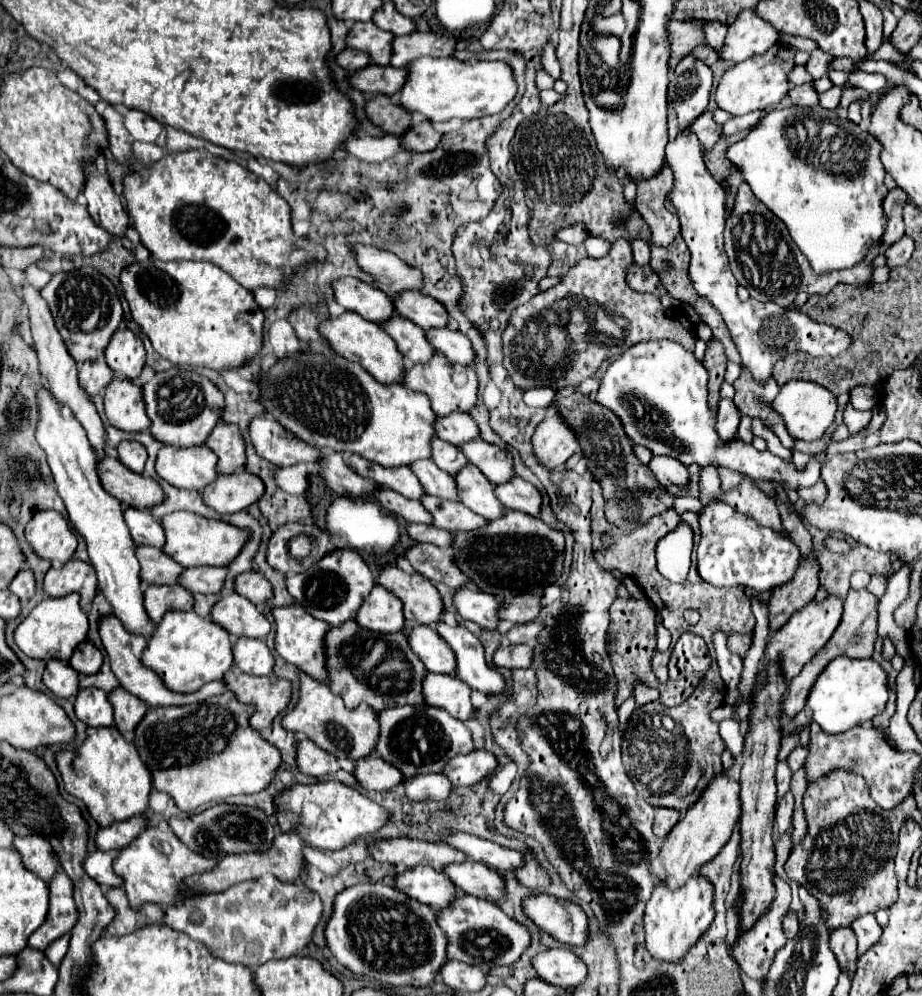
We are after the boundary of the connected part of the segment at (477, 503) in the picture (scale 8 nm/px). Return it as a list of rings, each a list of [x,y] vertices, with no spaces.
[[[466,464],[454,480],[458,482],[458,496],[464,506],[472,512],[484,516],[486,520],[494,520],[502,516],[502,504],[494,496],[494,484],[486,480],[482,472],[474,464]]]

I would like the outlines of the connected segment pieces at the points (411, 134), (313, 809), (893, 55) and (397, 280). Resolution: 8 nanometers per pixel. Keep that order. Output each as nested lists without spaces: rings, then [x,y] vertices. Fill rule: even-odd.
[[[412,114],[412,126],[400,136],[400,144],[408,152],[430,152],[438,146],[442,134],[422,114]]]
[[[316,782],[316,784],[294,784],[286,792],[274,798],[276,822],[282,832],[298,832],[308,846],[320,850],[338,850],[356,838],[366,838],[380,830],[388,820],[388,812],[362,796],[356,788],[344,786],[342,782]]]
[[[882,42],[878,52],[874,52],[870,58],[880,58],[880,60],[888,60],[888,62],[896,64],[896,62],[900,62],[904,58],[904,54],[900,54],[890,42]]]
[[[356,244],[354,252],[356,252],[358,266],[362,266],[364,272],[372,274],[380,290],[390,298],[404,290],[422,288],[422,274],[410,268],[392,252],[380,250],[376,246],[366,246],[366,244]]]

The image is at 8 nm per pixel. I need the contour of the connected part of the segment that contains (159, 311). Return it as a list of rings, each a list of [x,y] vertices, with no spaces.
[[[148,258],[146,262],[134,262],[126,266],[120,274],[120,284],[134,322],[150,338],[154,350],[172,364],[206,366],[216,372],[222,372],[224,368],[242,366],[262,348],[264,314],[260,306],[254,302],[250,290],[242,288],[236,280],[232,280],[230,274],[222,272],[216,264],[210,264],[206,260],[160,262]]]

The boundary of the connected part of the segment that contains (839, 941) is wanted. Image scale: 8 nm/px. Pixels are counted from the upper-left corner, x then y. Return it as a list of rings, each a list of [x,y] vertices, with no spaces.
[[[838,928],[830,934],[830,950],[834,952],[840,970],[846,972],[850,978],[854,978],[856,972],[856,936],[850,928]]]

